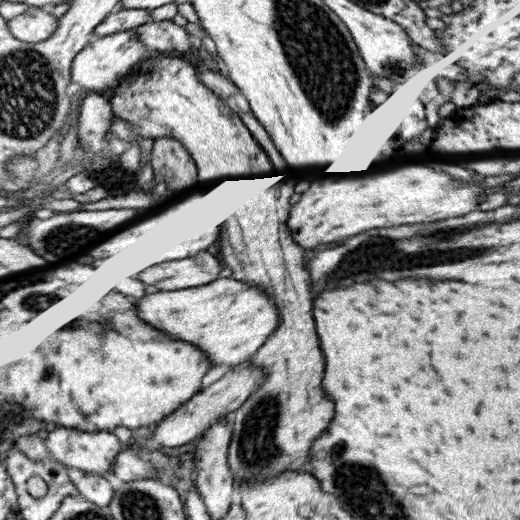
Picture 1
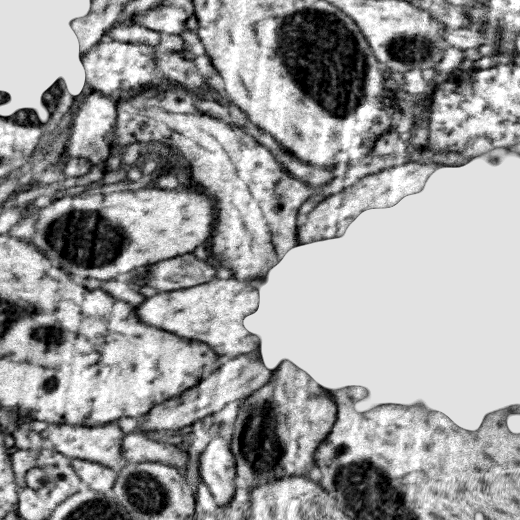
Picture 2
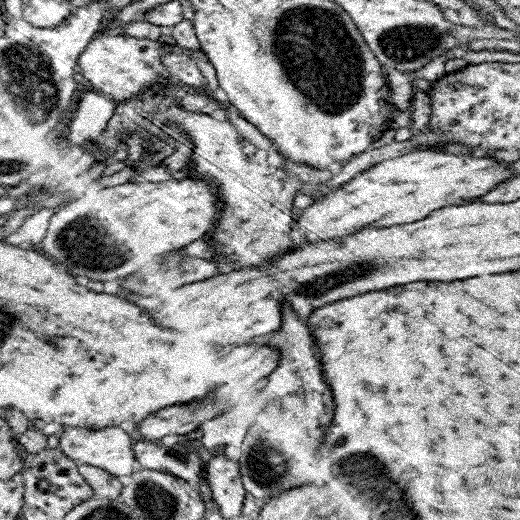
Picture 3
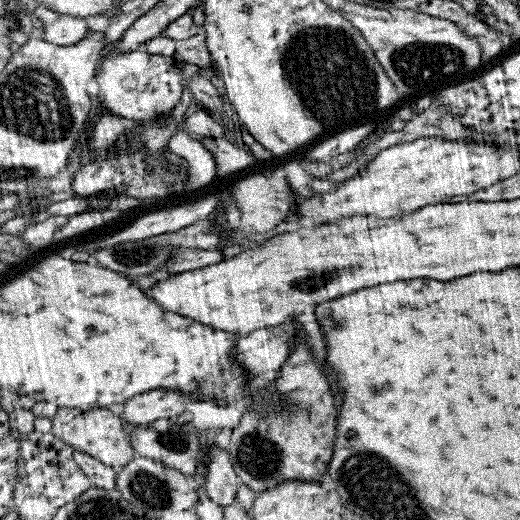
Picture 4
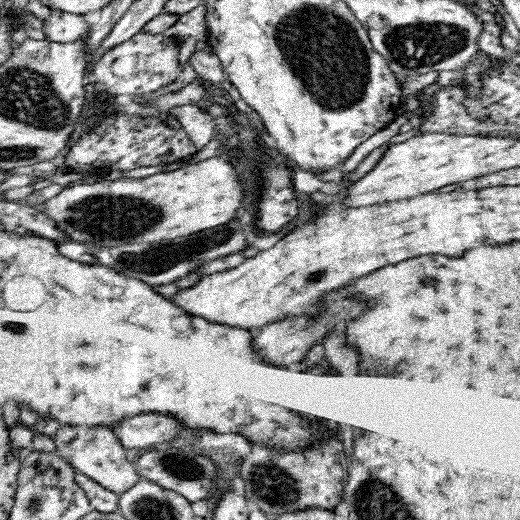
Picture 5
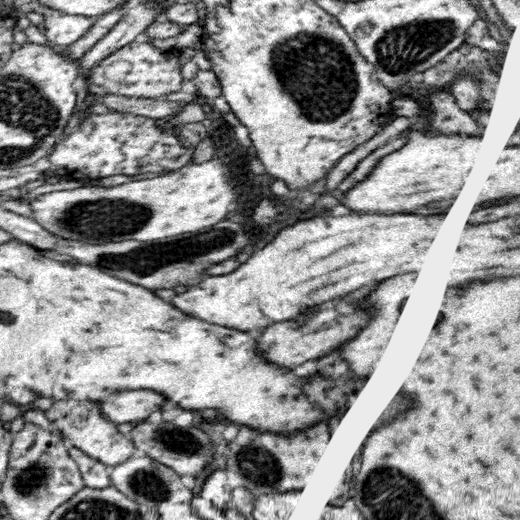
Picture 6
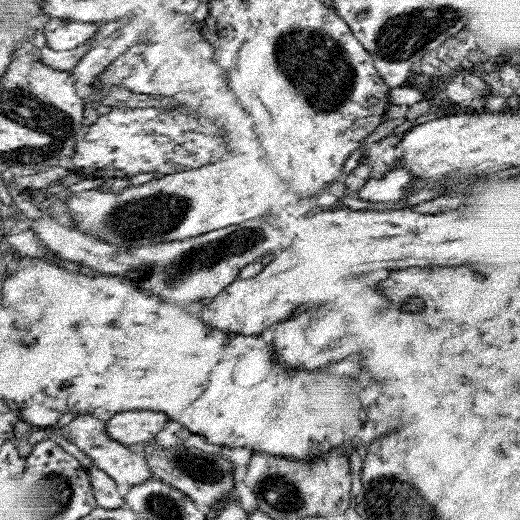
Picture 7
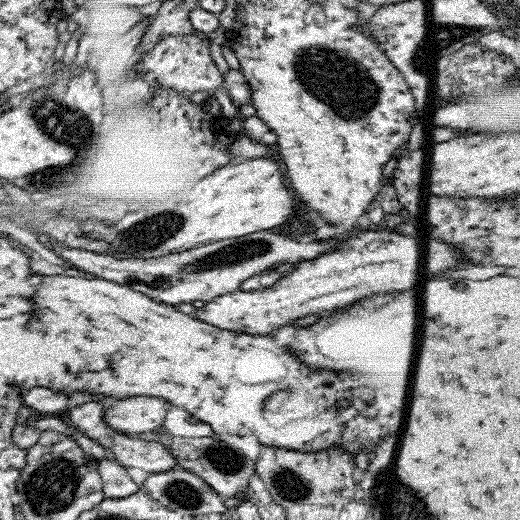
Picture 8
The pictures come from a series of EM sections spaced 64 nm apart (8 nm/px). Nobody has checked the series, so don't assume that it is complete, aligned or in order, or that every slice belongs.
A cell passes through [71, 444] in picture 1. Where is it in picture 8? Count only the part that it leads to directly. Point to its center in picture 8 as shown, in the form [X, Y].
[131, 453]

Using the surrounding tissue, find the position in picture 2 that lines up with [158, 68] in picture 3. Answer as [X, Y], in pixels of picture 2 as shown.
[164, 74]

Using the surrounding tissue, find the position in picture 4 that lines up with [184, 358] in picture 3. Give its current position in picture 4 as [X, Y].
[169, 338]

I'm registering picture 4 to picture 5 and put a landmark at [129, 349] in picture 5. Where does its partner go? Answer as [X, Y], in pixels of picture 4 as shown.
[122, 332]

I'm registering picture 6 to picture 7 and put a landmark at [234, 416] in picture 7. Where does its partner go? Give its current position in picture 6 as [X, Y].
[223, 397]

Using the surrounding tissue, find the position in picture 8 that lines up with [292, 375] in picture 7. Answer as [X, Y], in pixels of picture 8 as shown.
[303, 377]

